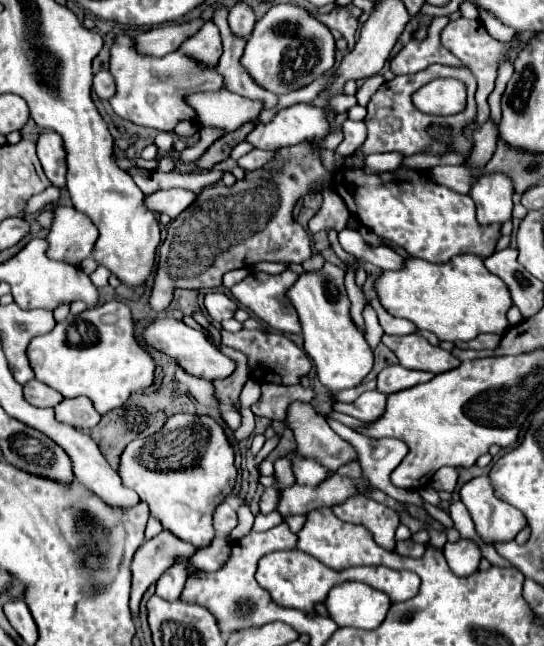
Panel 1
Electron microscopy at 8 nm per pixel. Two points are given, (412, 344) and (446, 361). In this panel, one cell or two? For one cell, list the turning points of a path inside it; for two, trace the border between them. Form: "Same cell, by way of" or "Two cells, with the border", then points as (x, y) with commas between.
Same cell, by way of (426, 361)

